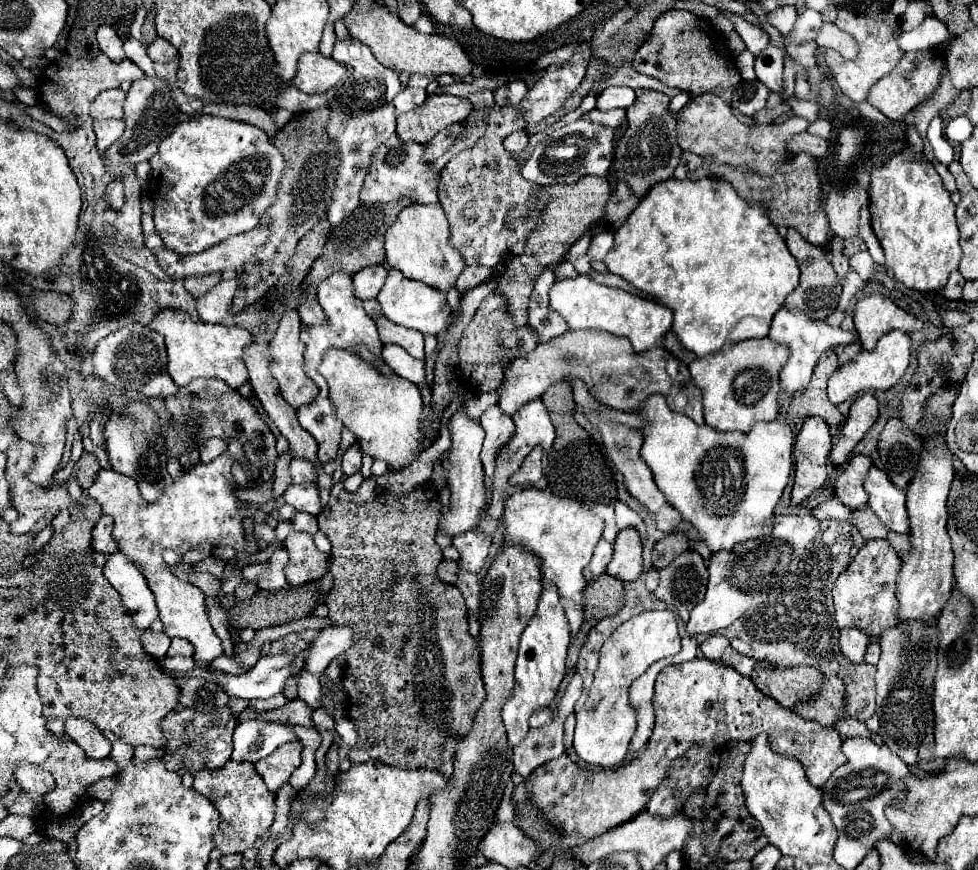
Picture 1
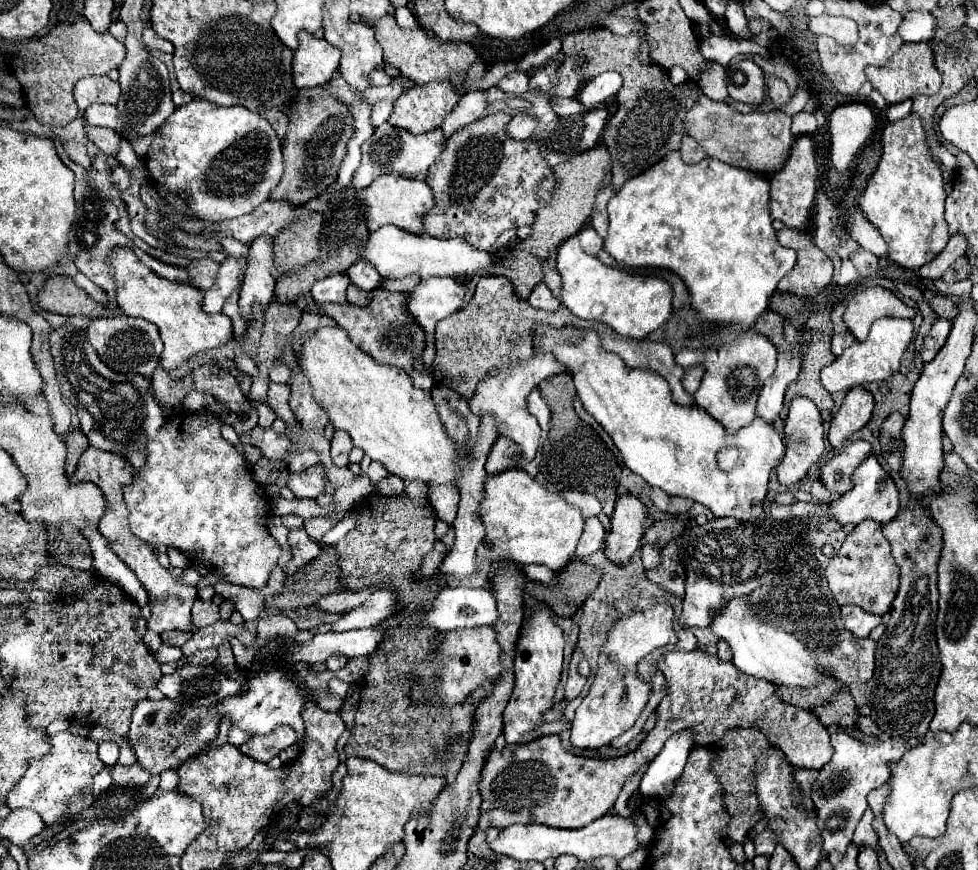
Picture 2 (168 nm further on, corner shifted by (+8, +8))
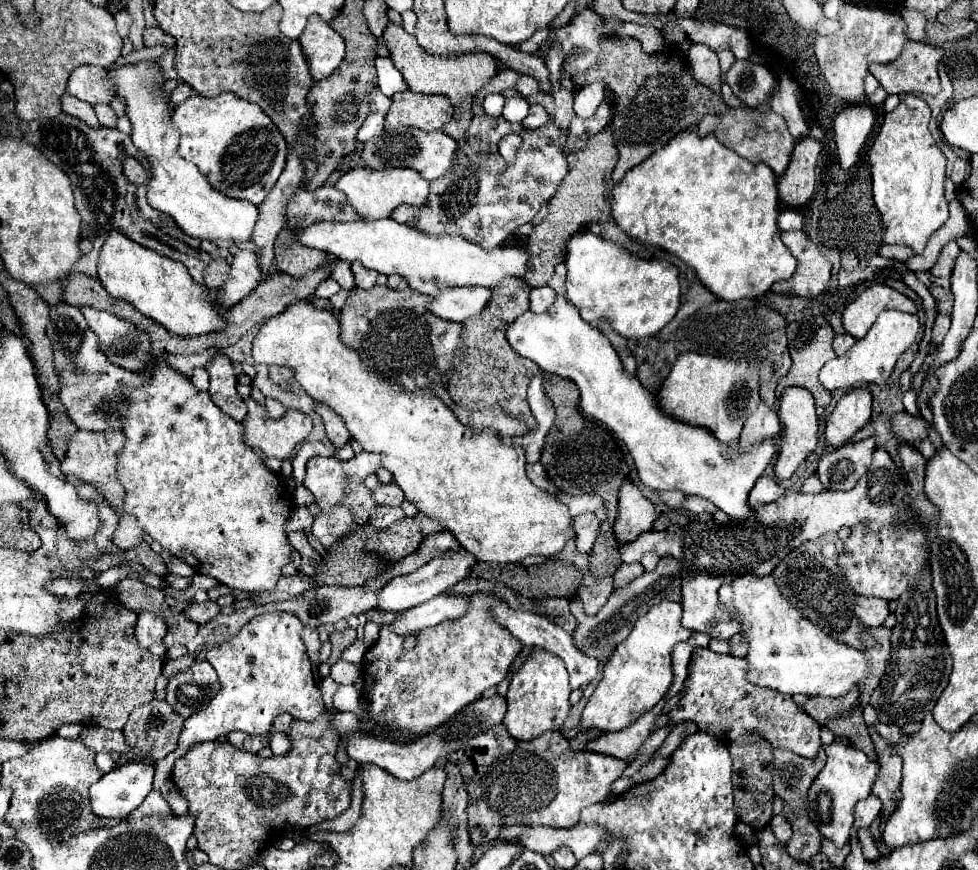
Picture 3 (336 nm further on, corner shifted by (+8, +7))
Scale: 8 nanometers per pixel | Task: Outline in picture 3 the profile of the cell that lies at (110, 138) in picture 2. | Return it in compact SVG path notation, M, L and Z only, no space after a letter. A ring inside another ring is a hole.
M64 92L60 106L62 106L62 112L72 114L72 116L80 118L82 122L88 122L88 126L100 126L98 118L96 118L96 114L94 114L94 108L92 108L88 102L82 102L82 100L70 96L68 92Z

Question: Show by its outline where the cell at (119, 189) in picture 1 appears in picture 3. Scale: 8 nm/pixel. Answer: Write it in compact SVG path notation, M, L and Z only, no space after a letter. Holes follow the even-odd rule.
M126 158L124 160L124 174L136 186L140 186L140 184L144 184L148 180L148 172L144 170L144 166L136 158Z

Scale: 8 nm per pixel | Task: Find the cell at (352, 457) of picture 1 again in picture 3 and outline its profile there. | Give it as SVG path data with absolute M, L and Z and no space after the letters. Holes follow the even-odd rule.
M314 402L314 410L322 416L322 422L324 422L324 426L326 426L326 434L328 434L330 442L332 442L336 448L342 448L342 446L350 440L350 432L348 432L348 428L346 428L344 420L342 420L338 414L334 414L328 406L324 406L322 402Z

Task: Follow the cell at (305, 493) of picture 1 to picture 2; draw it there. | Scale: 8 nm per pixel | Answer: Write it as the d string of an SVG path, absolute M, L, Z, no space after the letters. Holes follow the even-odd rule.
M314 465L302 473L290 473L288 477L288 489L298 499L316 499L318 493L324 491L326 475L322 465Z

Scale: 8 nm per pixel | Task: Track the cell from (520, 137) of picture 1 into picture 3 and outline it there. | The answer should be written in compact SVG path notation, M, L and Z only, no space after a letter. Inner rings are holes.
M530 104L530 112L522 124L528 128L540 128L544 122L548 122L548 112L540 104Z

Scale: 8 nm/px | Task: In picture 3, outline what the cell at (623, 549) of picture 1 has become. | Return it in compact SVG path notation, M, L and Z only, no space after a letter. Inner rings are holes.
M624 480L618 498L618 518L614 522L614 532L618 542L636 540L638 534L648 532L658 518L654 504L642 496L636 484Z

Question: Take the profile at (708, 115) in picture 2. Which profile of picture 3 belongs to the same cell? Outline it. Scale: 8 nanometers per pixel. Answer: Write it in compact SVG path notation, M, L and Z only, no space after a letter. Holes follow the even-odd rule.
M732 108L720 118L722 122L714 130L714 134L724 146L736 150L740 156L752 162L768 164L776 176L784 174L796 146L796 138L788 134L788 128L784 126L784 118L780 118L776 112L760 112L754 108Z

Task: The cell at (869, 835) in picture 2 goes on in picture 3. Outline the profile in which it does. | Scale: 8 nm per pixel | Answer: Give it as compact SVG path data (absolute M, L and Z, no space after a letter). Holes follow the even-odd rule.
M870 794L868 798L860 800L856 806L854 806L854 828L860 830L860 828L868 828L872 824L872 820L880 814L882 810L882 802L880 798L876 798L874 794Z

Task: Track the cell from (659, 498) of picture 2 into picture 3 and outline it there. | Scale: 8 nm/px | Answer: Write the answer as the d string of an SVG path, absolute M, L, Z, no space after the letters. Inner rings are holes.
M662 492L660 496L662 496L662 502L668 504L670 508L674 508L674 510L678 510L682 506L682 502L684 502L684 494L682 492Z

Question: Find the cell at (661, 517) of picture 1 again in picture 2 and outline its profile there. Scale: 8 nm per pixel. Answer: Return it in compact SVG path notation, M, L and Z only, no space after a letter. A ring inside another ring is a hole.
M672 497L666 513L670 513L670 515L680 515L680 513L686 513L692 505L694 505L694 503L688 501L688 499L684 499L684 497Z

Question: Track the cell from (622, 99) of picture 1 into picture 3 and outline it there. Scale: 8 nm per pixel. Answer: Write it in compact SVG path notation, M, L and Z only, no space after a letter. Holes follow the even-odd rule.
M598 80L590 86L582 86L574 96L574 112L580 118L594 116L598 104L604 100L604 84Z

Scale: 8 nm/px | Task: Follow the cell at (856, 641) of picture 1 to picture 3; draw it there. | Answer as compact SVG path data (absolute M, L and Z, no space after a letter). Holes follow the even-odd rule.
M856 596L854 612L860 618L860 622L864 622L864 626L868 626L868 628L882 626L886 616L890 614L886 600L882 600L882 598L868 598L868 596Z

